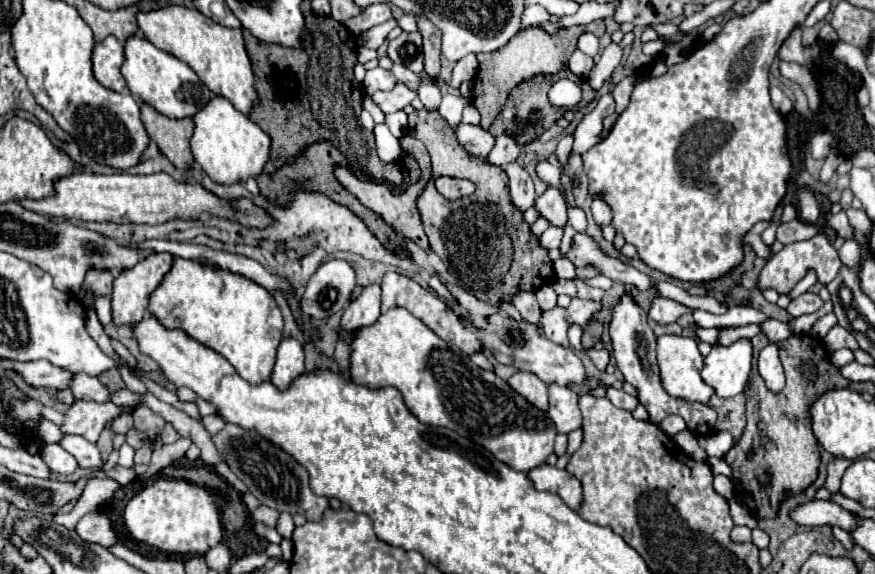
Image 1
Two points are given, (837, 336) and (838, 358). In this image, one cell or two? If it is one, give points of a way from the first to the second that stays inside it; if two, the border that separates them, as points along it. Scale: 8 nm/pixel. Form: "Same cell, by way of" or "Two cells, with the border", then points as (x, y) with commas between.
Two cells, with the border (830, 354), (844, 348), (850, 349), (854, 352)

